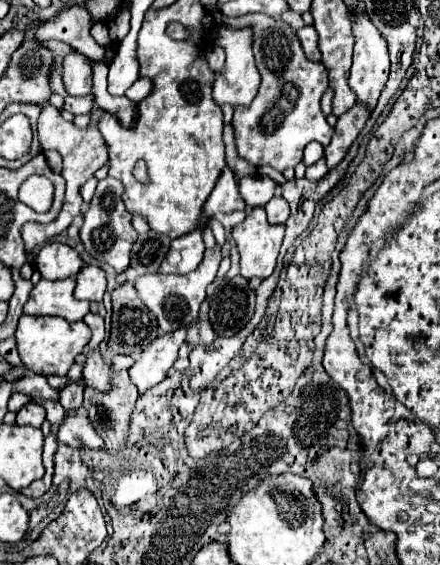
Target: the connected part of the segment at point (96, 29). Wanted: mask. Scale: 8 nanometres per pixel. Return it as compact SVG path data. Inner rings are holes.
M97 22L92 26L91 35L97 43L101 43L101 46L106 46L112 42L109 36L109 28L103 22Z

